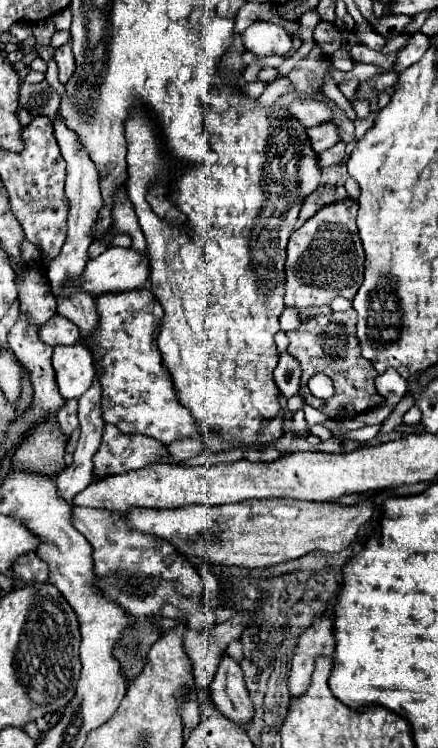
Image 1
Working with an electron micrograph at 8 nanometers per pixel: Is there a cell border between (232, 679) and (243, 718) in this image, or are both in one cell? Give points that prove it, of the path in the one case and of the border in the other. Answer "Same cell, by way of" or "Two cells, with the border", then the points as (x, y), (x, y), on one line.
Same cell, by way of (235, 699)

